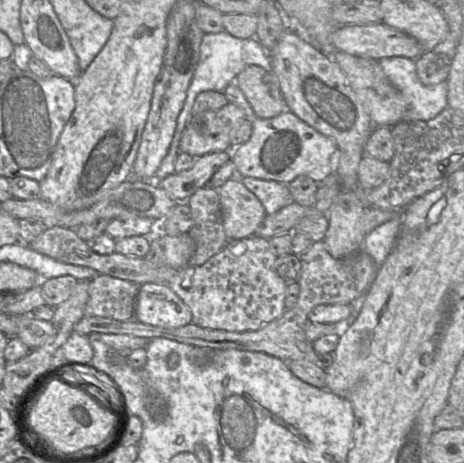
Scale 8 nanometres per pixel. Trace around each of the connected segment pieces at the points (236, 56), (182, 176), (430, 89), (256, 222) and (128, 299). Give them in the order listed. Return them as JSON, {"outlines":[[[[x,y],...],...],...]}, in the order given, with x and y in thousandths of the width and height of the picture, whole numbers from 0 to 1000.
{"outlines":[[[[485,65],[463,73],[440,73],[431,99],[427,143],[405,190],[397,231],[384,251],[375,289],[381,289],[384,281],[392,281],[401,246],[412,246],[422,212],[433,199],[483,199],[485,190],[506,177],[509,166],[534,143],[560,143],[573,153],[586,153],[580,114],[552,80],[519,84],[496,76]]],[[[502,324],[450,330],[420,343],[412,363],[336,393],[379,436],[401,436],[459,376],[498,346]]],[[[860,121],[823,125],[815,134],[838,175],[875,214],[866,261],[922,261],[966,231],[963,173],[914,184],[899,164],[894,127]]],[[[509,380],[491,389],[476,406],[463,408],[474,425],[481,488],[491,521],[541,512],[573,467],[563,436],[524,400],[517,384]]],[[[211,594],[192,607],[192,646],[181,683],[228,685],[252,693],[289,689],[302,616],[282,607]]]]}

